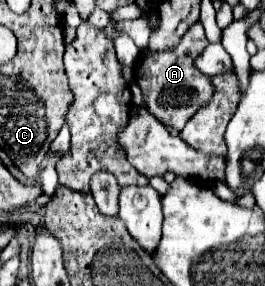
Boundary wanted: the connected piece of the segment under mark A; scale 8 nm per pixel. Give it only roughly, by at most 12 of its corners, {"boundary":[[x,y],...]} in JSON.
{"boundary":[[198,20],[176,48],[140,52],[146,108],[178,132],[214,96],[194,64]]}

